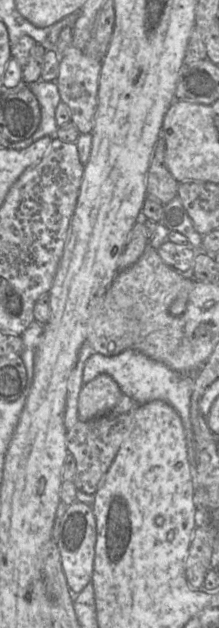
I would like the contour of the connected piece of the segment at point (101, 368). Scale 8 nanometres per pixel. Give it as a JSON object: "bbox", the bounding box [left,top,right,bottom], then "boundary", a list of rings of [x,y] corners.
{"bbox":[83,349,197,489],"boundary":[[[126,349],[114,356],[105,356],[93,353],[87,360],[83,369],[83,383],[86,384],[100,374],[110,375],[119,385],[123,394],[137,401],[139,404],[154,400],[169,403],[179,414],[185,432],[187,445],[187,459],[190,467],[192,481],[195,489],[197,441],[195,439],[190,418],[190,402],[193,393],[194,380],[185,374],[178,373],[165,364],[148,358],[135,349]]]}

